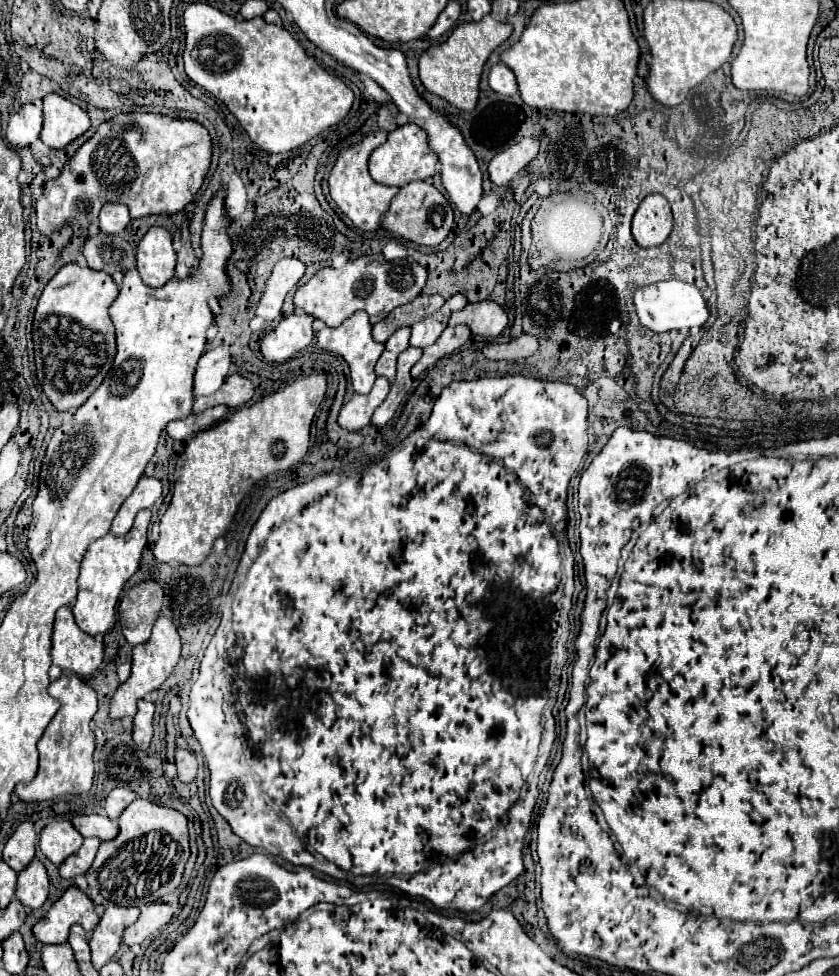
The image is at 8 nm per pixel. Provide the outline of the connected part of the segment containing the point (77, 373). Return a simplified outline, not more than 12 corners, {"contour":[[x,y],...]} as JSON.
{"contour":[[65,264],[33,320],[35,366],[75,412],[111,370],[109,274]]}

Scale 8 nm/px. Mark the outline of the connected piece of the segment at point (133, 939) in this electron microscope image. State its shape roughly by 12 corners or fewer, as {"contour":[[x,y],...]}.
{"contour":[[163,902],[141,908],[139,920],[123,934],[127,946],[143,944],[169,924],[173,912]]}

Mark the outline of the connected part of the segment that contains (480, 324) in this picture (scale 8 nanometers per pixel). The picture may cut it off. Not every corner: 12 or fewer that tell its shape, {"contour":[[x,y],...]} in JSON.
{"contour":[[493,300],[453,312],[449,326],[467,324],[473,334],[499,336],[505,310]]}

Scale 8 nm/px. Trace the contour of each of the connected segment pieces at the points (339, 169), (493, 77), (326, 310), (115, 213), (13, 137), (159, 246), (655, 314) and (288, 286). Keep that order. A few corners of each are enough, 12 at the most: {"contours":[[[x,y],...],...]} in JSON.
{"contours":[[[387,132],[345,150],[329,174],[333,202],[357,228],[381,228],[395,186],[367,162]],[[495,64],[489,72],[489,86],[497,94],[511,96],[517,90],[513,70]],[[361,256],[323,268],[295,306],[339,326],[371,324],[415,300],[427,270],[415,260]],[[121,202],[101,208],[99,226],[105,234],[121,234],[131,222]],[[21,106],[11,116],[5,136],[13,148],[39,140],[41,108]],[[149,228],[137,246],[137,270],[151,288],[175,274],[171,234]],[[663,280],[635,292],[653,332],[701,328],[711,316],[701,290]],[[297,258],[275,264],[257,316],[281,320],[285,296],[305,276]]]}

